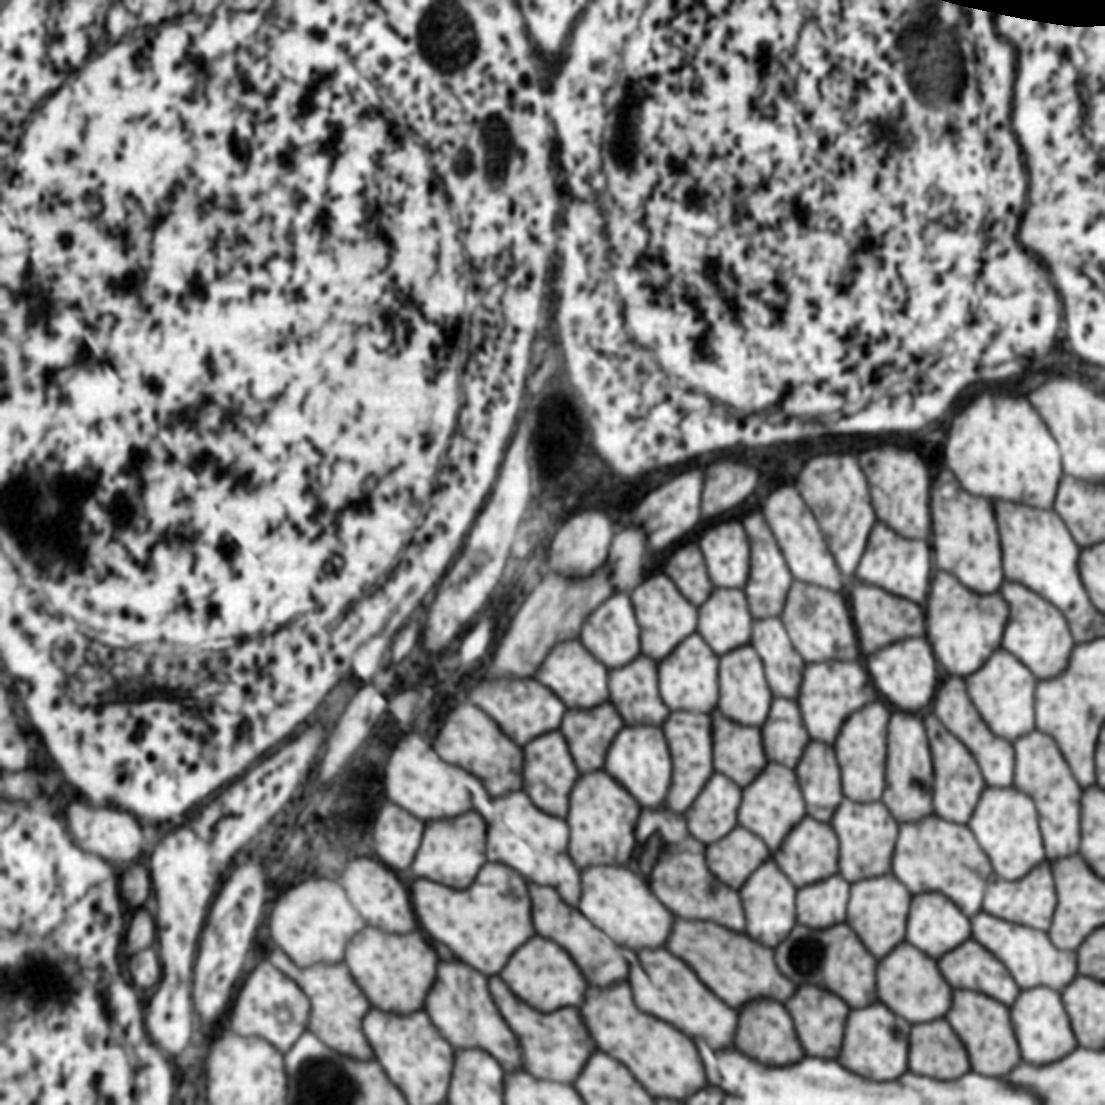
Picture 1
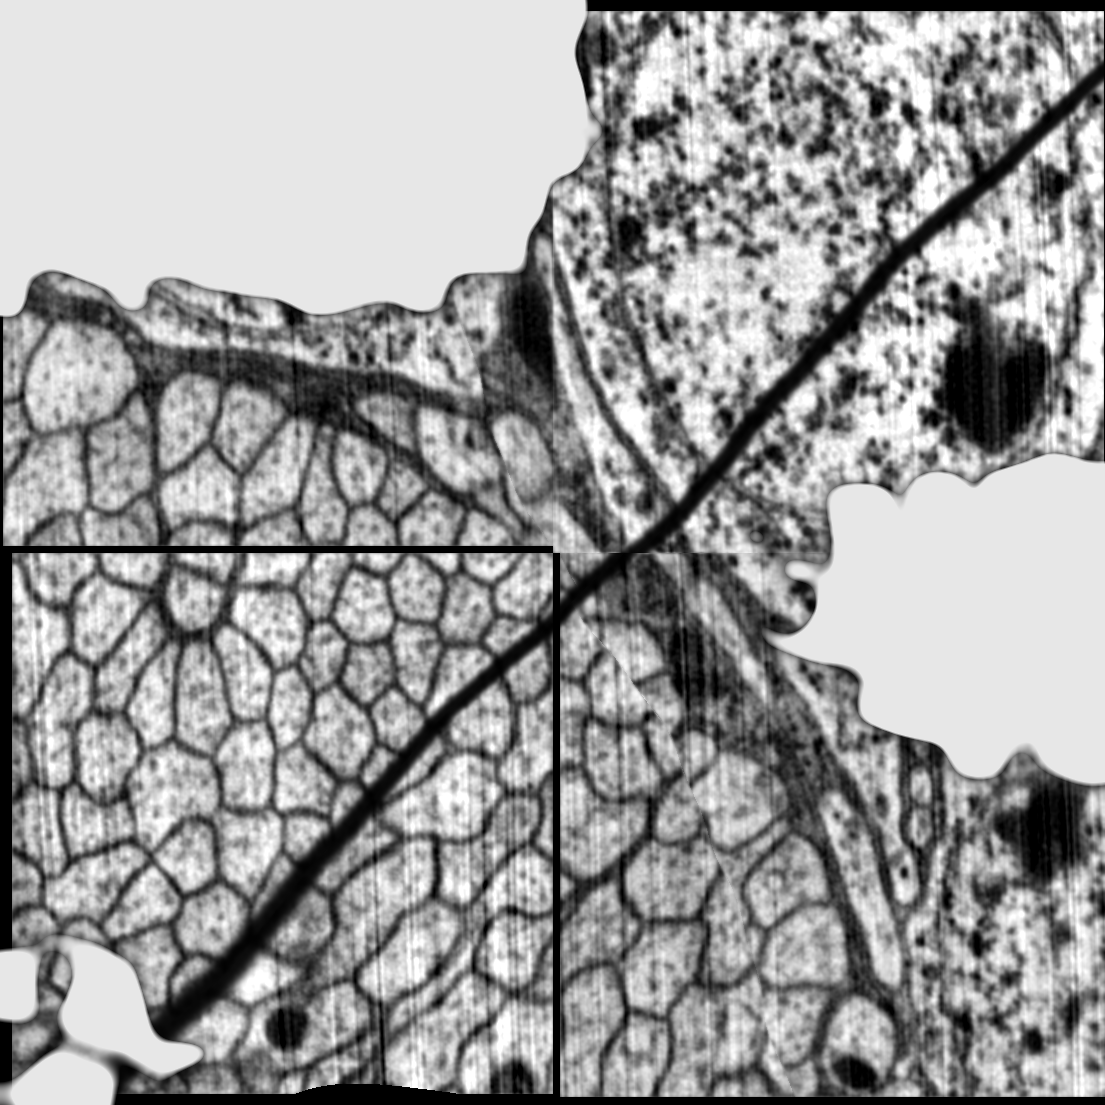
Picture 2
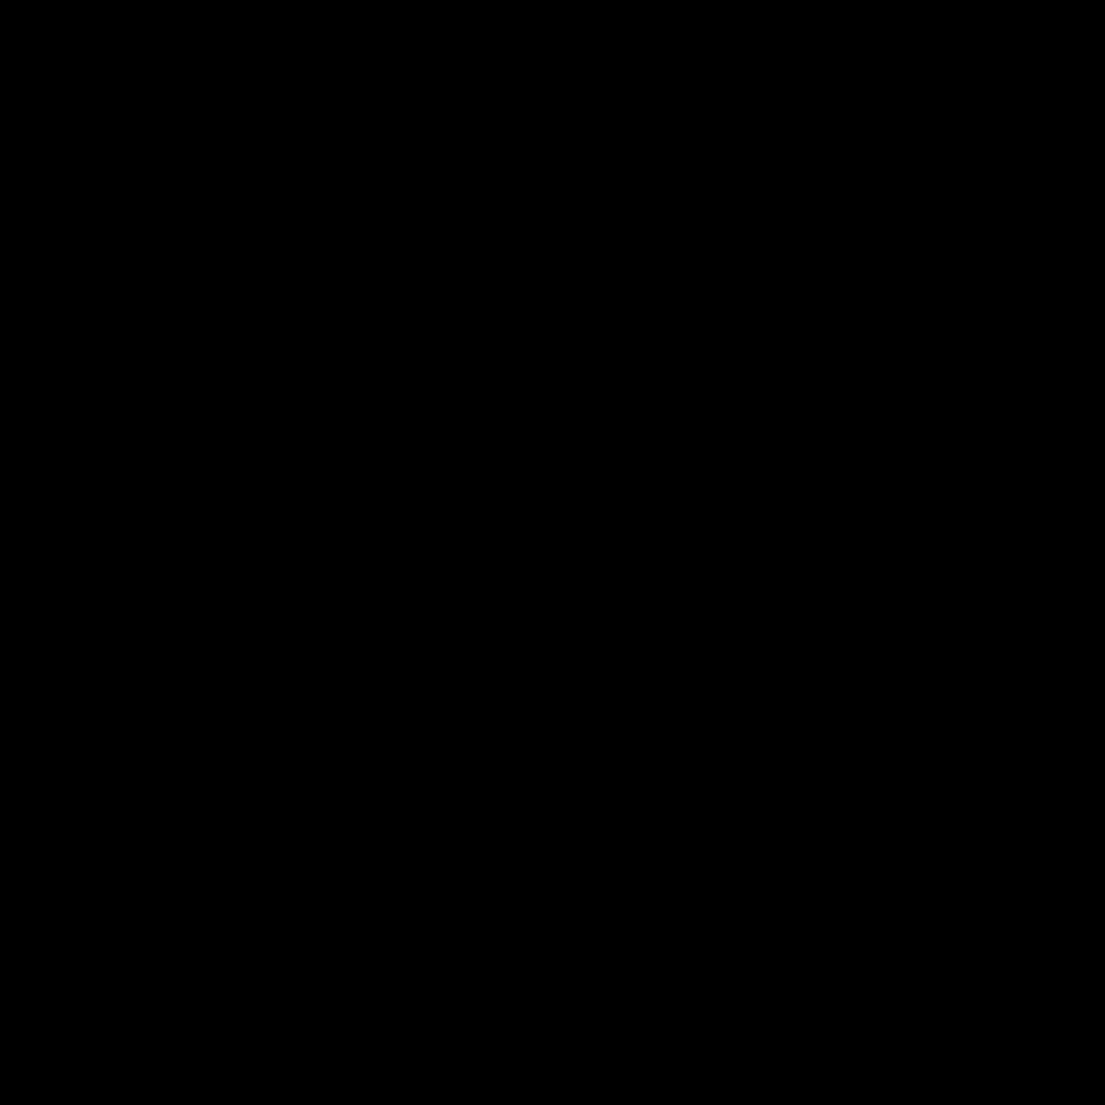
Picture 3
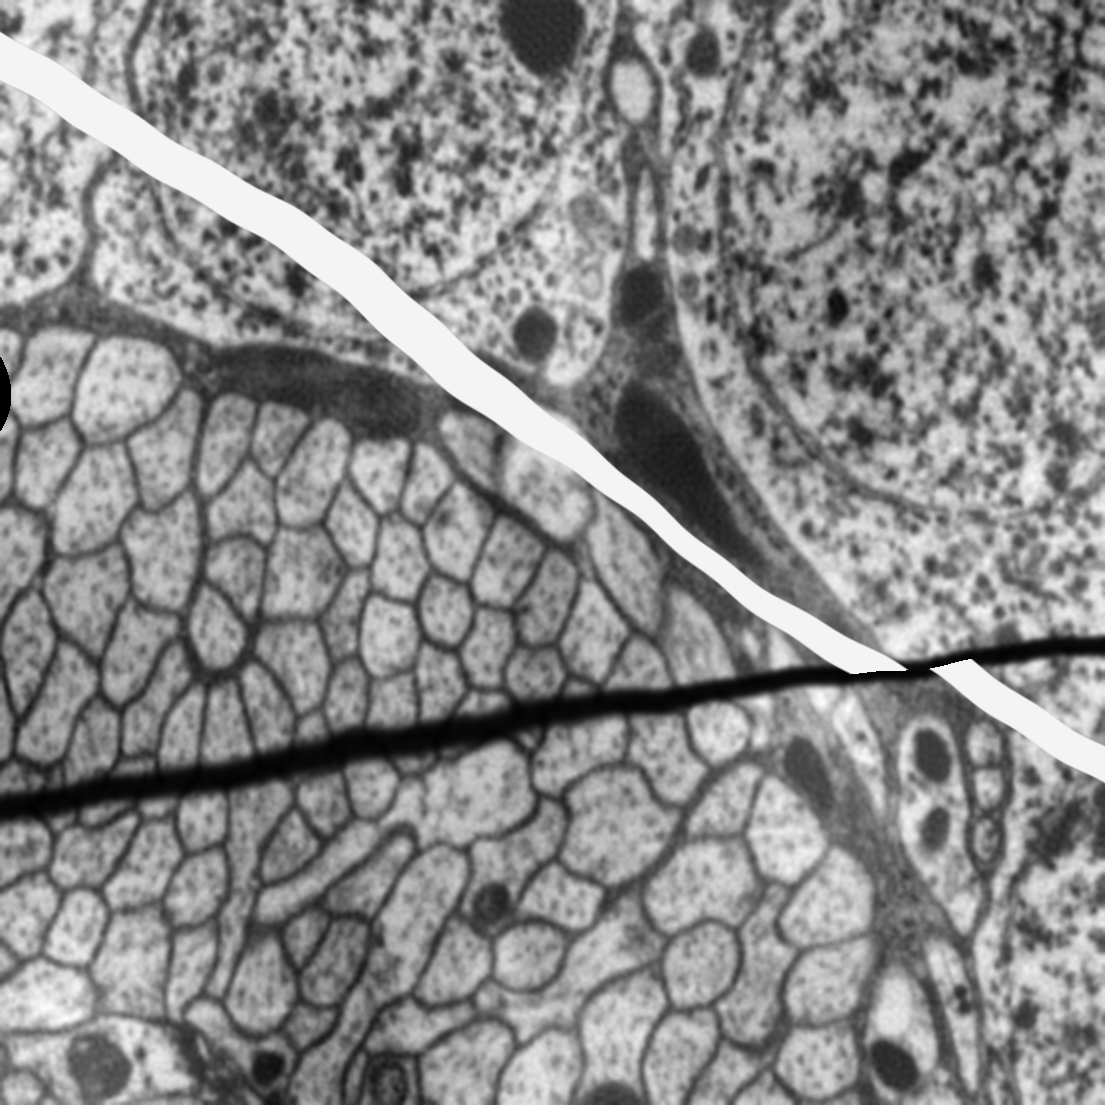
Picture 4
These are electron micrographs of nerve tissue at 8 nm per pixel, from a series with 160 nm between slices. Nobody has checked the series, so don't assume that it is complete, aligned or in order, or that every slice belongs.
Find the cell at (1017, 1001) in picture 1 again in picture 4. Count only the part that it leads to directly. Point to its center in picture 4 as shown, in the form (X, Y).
(76, 937)

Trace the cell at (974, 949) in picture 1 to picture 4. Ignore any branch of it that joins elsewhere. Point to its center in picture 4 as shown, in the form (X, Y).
(155, 853)

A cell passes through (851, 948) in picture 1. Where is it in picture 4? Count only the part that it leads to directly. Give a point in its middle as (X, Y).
(295, 843)

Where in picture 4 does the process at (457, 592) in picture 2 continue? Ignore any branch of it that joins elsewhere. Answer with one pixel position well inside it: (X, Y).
(485, 653)

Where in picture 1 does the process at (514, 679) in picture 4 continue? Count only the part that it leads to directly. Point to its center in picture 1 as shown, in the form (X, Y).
(588, 733)

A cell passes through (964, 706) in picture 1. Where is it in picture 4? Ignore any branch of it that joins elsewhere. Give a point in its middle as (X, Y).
(142, 721)

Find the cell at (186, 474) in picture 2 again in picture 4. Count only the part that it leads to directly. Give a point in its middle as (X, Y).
(251, 508)

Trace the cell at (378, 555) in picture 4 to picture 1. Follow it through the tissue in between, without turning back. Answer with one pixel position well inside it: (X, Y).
(722, 623)

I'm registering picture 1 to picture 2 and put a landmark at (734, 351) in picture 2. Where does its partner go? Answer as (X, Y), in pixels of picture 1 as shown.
(343, 463)

